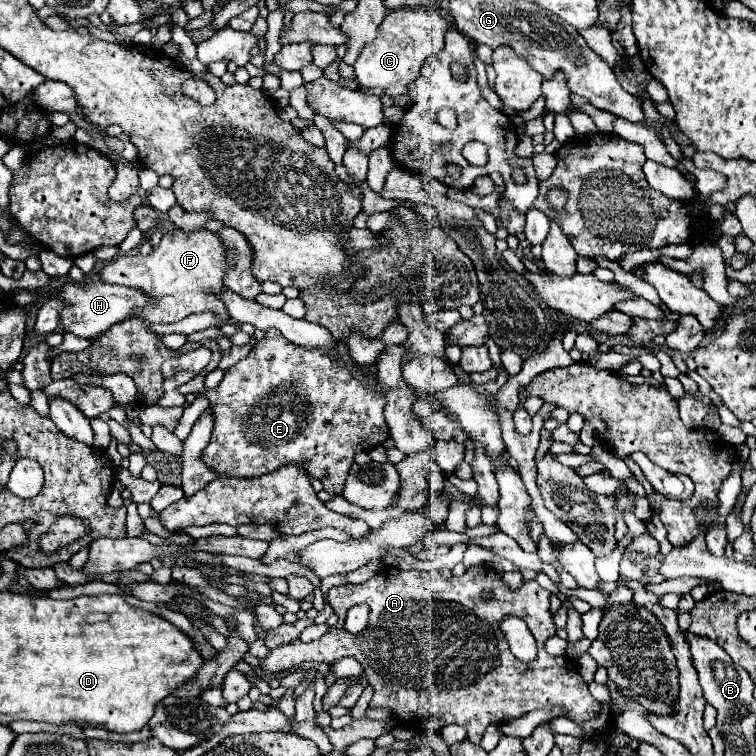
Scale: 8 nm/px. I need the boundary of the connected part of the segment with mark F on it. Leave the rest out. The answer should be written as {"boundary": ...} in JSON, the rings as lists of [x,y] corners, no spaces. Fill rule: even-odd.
{"boundary":[[[170,230],[162,236],[158,248],[154,248],[148,256],[142,254],[122,254],[112,262],[106,262],[98,272],[98,278],[108,284],[122,284],[140,290],[142,294],[152,298],[152,304],[146,308],[138,308],[136,316],[146,318],[152,324],[168,324],[180,322],[182,318],[196,312],[216,312],[224,320],[230,320],[224,304],[214,296],[222,290],[222,276],[226,270],[226,250],[220,238],[208,230],[184,232]]]}

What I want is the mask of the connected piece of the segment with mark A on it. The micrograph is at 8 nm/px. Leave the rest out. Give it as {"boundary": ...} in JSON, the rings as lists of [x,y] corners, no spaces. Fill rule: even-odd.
{"boundary":[[[384,566],[382,571],[374,574],[370,580],[362,584],[348,584],[348,586],[336,586],[328,592],[332,610],[338,614],[338,624],[332,626],[320,640],[316,642],[302,642],[294,640],[290,644],[282,644],[282,648],[272,648],[264,658],[260,658],[262,670],[286,670],[290,666],[302,664],[302,662],[326,662],[332,664],[334,660],[340,660],[344,656],[356,658],[364,666],[364,678],[374,688],[372,706],[384,706],[390,708],[400,720],[406,724],[422,722],[422,720],[434,720],[434,728],[440,730],[448,724],[460,724],[468,732],[468,740],[474,744],[480,744],[486,726],[490,724],[506,724],[510,720],[516,720],[532,710],[540,708],[562,708],[564,716],[572,722],[580,724],[584,730],[584,738],[598,734],[604,734],[604,730],[610,730],[610,708],[606,704],[600,704],[592,698],[588,692],[588,684],[578,674],[578,666],[572,660],[572,672],[570,672],[570,658],[566,656],[550,656],[544,650],[546,638],[554,636],[554,622],[550,614],[550,590],[544,590],[538,582],[524,582],[520,590],[512,592],[508,586],[500,580],[500,574],[492,570],[490,566],[474,566],[474,574],[466,572],[462,578],[444,578],[440,572],[420,572],[420,570],[398,570],[392,566]],[[482,590],[492,590],[494,598],[490,602],[482,602],[478,594]],[[354,604],[368,604],[370,606],[370,626],[366,632],[354,636],[344,630],[344,618],[350,606]],[[506,614],[516,616],[528,616],[528,628],[532,632],[537,643],[537,657],[534,662],[524,664],[514,658],[514,654],[508,650],[506,638],[498,628],[498,620]],[[370,642],[372,652],[366,654],[362,644]]]}

